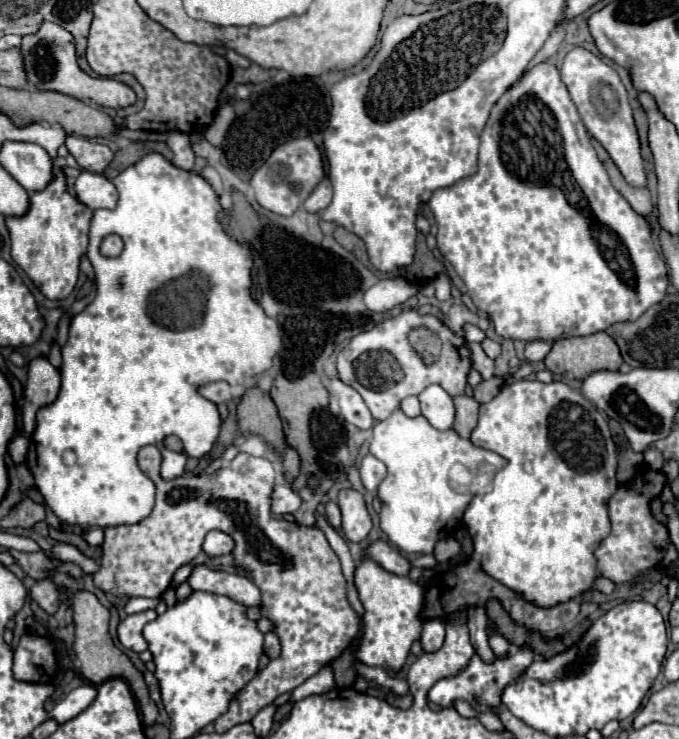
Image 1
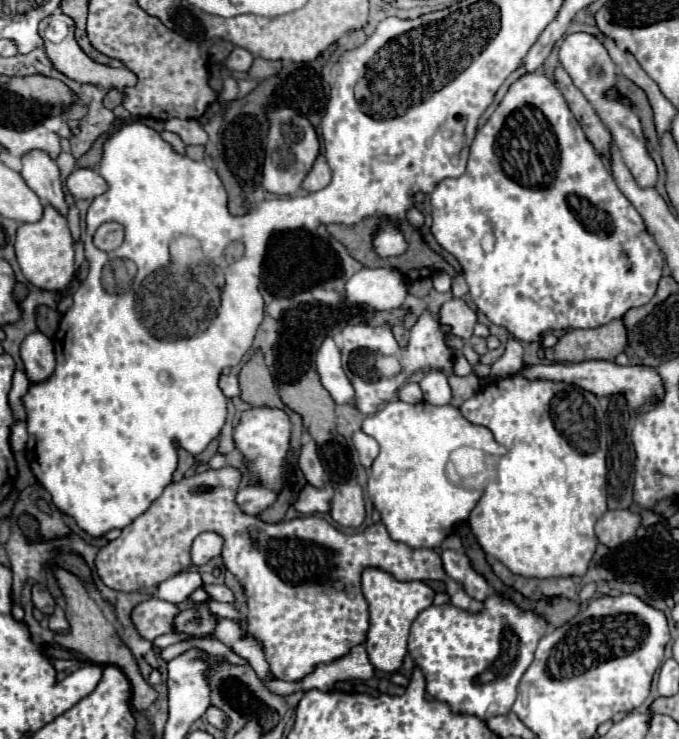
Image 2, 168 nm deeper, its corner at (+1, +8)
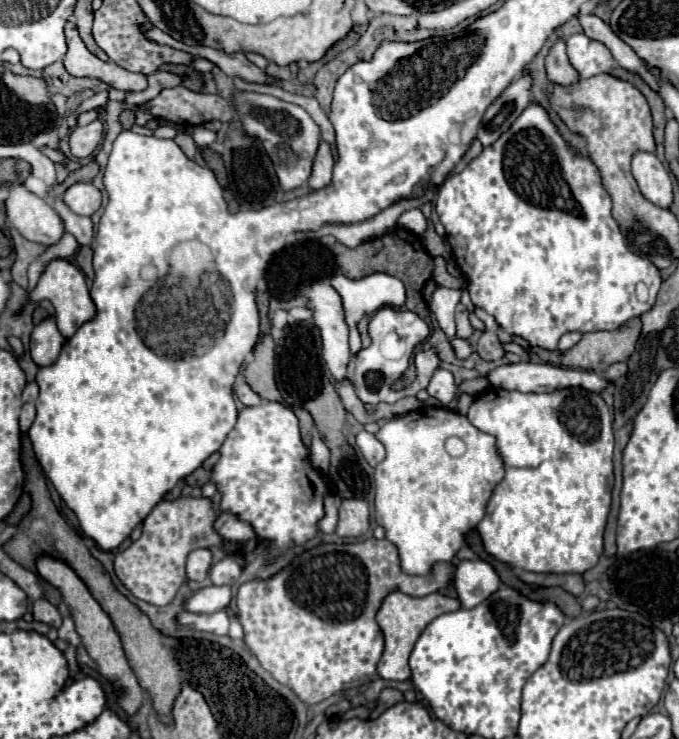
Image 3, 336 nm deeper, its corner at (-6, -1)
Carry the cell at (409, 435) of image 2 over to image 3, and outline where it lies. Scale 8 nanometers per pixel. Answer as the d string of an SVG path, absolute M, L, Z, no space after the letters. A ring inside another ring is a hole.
M439 406L419 408L409 414L395 416L387 420L375 436L387 450L385 460L375 468L375 520L385 528L385 536L397 546L401 568L409 574L429 574L435 562L451 562L463 546L465 534L483 520L487 502L495 486L505 476L503 458L499 456L491 434L477 430L467 416ZM451 436L465 442L467 450L463 456L453 458L447 454L445 440Z

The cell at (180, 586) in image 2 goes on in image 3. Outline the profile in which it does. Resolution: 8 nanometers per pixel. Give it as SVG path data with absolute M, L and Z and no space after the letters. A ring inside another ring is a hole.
M205 586L195 590L185 602L183 608L187 612L219 612L225 610L225 606L231 600L231 588L229 586Z

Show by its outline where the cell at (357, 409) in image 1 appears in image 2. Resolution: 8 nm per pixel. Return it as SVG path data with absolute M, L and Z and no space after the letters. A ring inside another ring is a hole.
M326 337L322 341L318 355L316 355L316 365L318 365L322 385L332 395L332 399L336 403L354 405L354 389L352 389L352 383L348 381L346 373L342 371L340 349L336 347L332 337Z

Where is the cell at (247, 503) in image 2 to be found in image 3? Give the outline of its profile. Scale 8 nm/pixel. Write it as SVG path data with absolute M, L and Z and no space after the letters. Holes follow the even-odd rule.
M219 512L215 528L227 540L245 540L247 542L247 540L255 538L253 526L249 522L245 522L245 520L241 520L239 516L231 514L231 512Z

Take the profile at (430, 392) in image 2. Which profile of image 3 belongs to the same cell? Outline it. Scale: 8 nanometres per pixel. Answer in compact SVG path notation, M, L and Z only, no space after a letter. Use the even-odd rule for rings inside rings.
M439 368L433 374L433 378L431 378L429 386L427 386L427 392L429 392L431 398L437 398L443 406L447 406L449 402L453 402L455 394L457 394L457 386L453 382L453 374L449 370Z

